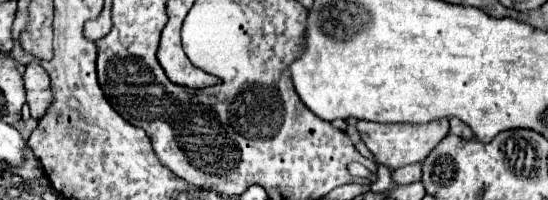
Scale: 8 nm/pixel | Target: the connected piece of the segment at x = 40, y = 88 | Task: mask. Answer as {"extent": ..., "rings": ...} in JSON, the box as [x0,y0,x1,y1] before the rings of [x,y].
{"extent":[24,60,52,118],"rings":[[[32,60],[26,66],[24,84],[26,84],[28,106],[30,106],[32,116],[34,118],[42,118],[52,94],[50,94],[50,78],[48,78],[46,70],[38,64],[38,60]]]}

